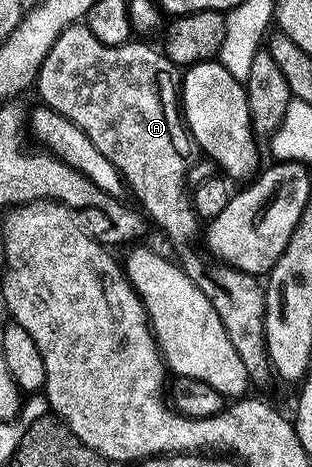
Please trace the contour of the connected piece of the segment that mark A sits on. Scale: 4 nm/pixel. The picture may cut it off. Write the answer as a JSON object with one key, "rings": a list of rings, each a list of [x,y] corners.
{"rings":[[[80,23],[69,26],[57,39],[51,54],[45,59],[40,69],[37,82],[37,92],[44,106],[53,109],[62,117],[69,119],[78,129],[85,131],[97,151],[121,171],[123,180],[127,182],[128,190],[140,201],[142,212],[161,225],[167,237],[175,245],[183,248],[187,258],[181,261],[181,268],[188,273],[196,283],[204,283],[211,277],[216,285],[215,290],[210,290],[209,296],[217,315],[221,315],[221,323],[225,323],[225,331],[229,331],[229,339],[233,339],[233,347],[237,347],[237,355],[247,368],[247,374],[257,386],[263,385],[267,380],[272,380],[273,370],[271,360],[267,358],[267,294],[260,278],[242,273],[227,264],[216,264],[216,269],[210,273],[207,265],[195,254],[191,244],[200,240],[201,218],[195,211],[192,194],[189,192],[188,177],[196,160],[196,146],[193,144],[191,130],[185,124],[181,112],[181,73],[167,57],[166,52],[154,49],[151,45],[135,45],[128,43],[123,46],[106,46],[97,39],[90,27]]]}

